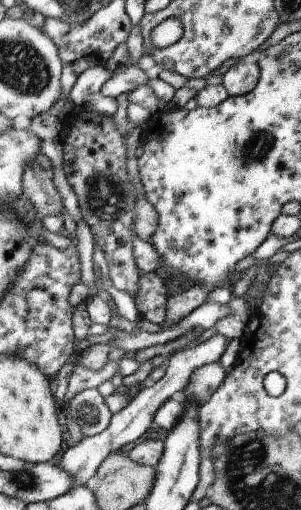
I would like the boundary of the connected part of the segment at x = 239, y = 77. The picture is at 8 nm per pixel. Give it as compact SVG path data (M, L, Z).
M244 59L233 64L222 76L221 84L230 97L244 96L257 86L260 80L260 69L256 59Z

